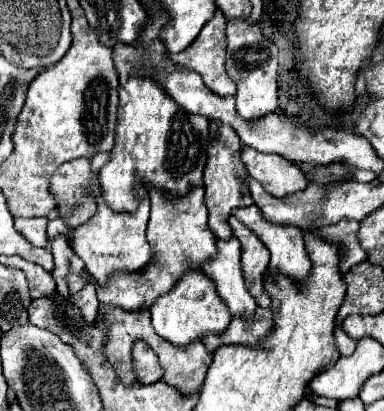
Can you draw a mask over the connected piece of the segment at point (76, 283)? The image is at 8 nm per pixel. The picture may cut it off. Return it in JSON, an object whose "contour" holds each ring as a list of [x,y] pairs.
{"contour":[[[69,273],[69,275],[67,275],[67,281],[69,281],[69,291],[71,291],[71,293],[77,293],[77,291],[85,285],[85,281],[89,281],[89,279],[91,279],[91,277],[89,277],[87,273],[85,273],[83,277],[81,277],[81,275],[77,275],[77,273]]]}

